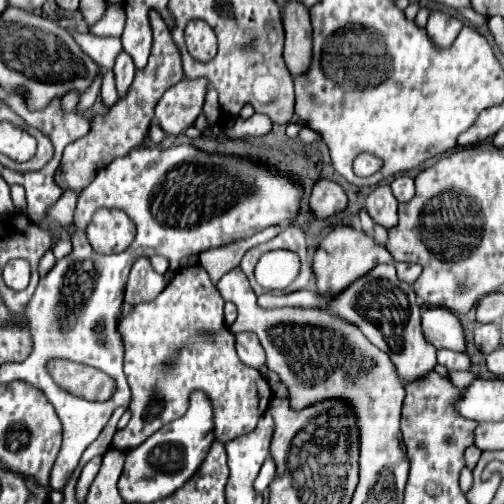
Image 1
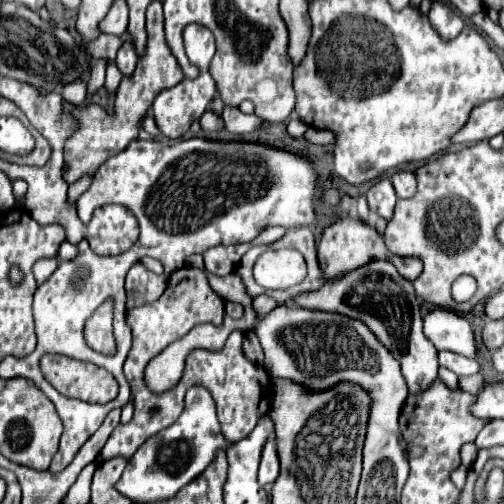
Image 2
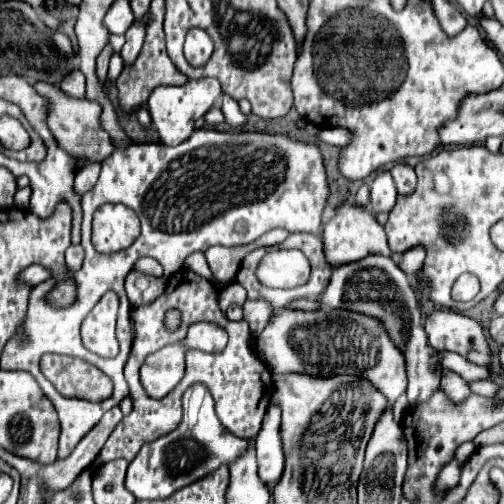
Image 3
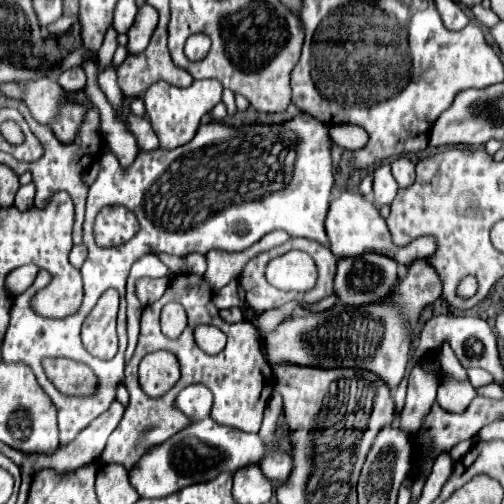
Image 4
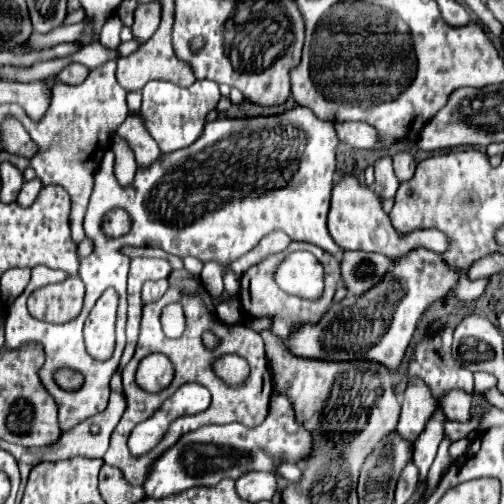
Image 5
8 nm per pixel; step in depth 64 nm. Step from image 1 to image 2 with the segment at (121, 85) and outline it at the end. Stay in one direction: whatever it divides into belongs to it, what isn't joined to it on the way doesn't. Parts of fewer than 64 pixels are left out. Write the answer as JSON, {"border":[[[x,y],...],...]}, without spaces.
{"border":[[[124,42],[122,48],[118,50],[118,56],[116,56],[116,66],[118,66],[118,70],[122,72],[122,76],[128,78],[128,76],[134,72],[136,62],[138,62],[138,56],[136,56],[132,44],[130,44],[130,42]]]}

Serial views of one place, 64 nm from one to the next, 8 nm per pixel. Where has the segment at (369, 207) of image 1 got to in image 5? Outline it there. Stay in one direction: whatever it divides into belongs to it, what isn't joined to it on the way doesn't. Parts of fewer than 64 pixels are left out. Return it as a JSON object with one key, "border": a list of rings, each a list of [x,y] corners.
{"border":[[[374,164],[374,174],[376,174],[376,194],[384,200],[384,198],[394,198],[400,182],[394,176],[394,168],[392,164]]]}

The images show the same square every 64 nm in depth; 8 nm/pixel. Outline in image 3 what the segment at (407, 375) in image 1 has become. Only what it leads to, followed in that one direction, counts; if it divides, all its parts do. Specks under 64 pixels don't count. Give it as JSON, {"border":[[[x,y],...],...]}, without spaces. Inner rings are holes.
{"border":[[[366,256],[360,262],[340,266],[332,270],[330,284],[320,296],[322,308],[344,308],[360,314],[368,314],[374,320],[384,324],[390,340],[404,352],[406,374],[408,374],[408,402],[424,402],[440,386],[442,366],[438,362],[438,352],[432,350],[426,342],[426,332],[422,328],[422,316],[418,306],[418,296],[410,278],[386,256]],[[246,300],[244,302],[244,320],[248,322],[254,338],[257,338],[268,324],[272,310],[274,308],[268,304],[268,300]]]}

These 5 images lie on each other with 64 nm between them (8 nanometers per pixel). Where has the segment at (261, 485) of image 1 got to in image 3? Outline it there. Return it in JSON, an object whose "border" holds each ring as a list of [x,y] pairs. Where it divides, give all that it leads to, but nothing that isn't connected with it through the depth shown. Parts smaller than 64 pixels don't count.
{"border":[[[270,406],[264,416],[262,430],[256,438],[256,452],[260,480],[266,480],[266,484],[278,482],[284,470],[284,452],[280,440],[280,410],[276,406]]]}

